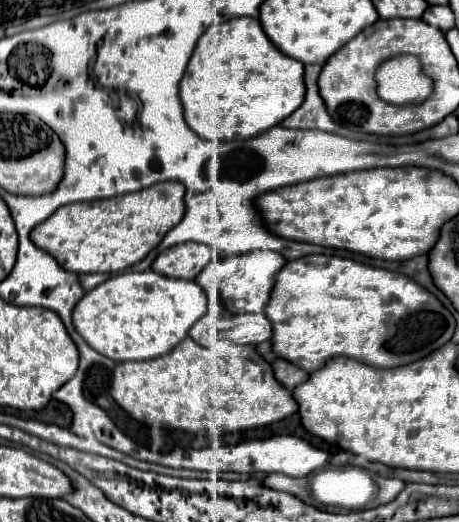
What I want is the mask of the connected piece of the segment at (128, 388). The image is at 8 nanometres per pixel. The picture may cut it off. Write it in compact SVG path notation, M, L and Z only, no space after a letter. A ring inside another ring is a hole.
M208 330L208 344L196 344L190 336L184 338L176 348L168 354L154 360L124 360L116 364L112 370L112 398L134 418L138 420L154 420L166 428L184 430L188 422L192 422L192 434L198 432L236 432L248 428L260 428L272 422L278 422L298 410L296 400L280 382L276 382L272 368L266 360L262 360L252 346L240 346L235 343L221 341L219 333L222 330Z

